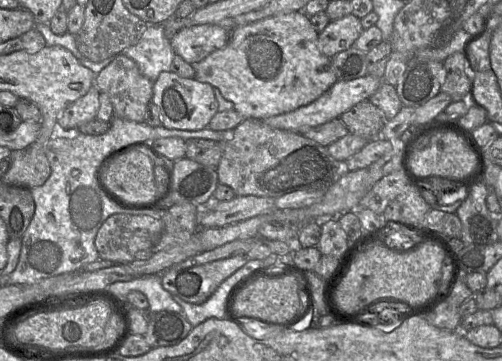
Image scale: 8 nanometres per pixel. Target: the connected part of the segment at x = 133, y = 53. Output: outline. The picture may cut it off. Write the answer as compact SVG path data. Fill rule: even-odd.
M148 24L139 42L122 51L123 55L134 60L140 72L155 81L159 74L171 71L175 52L163 24Z

